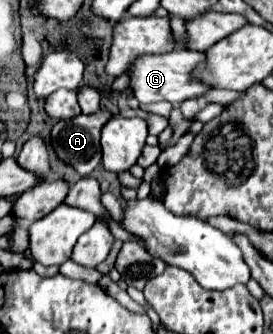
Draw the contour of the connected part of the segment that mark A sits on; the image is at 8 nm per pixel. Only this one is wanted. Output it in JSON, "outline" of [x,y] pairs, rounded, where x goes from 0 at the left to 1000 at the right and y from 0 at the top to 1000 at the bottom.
{"outline":[[[355,332],[201,368],[187,392],[187,440],[201,464],[260,494],[297,530],[319,530],[370,482],[363,398],[399,356],[399,332]]]}

